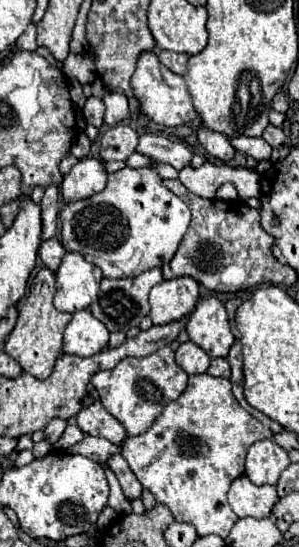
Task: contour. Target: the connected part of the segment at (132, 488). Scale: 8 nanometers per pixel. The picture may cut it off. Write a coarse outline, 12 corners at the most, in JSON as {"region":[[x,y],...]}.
{"region":[[110,455],[106,463],[118,477],[124,495],[138,499],[140,481],[124,457]]}

